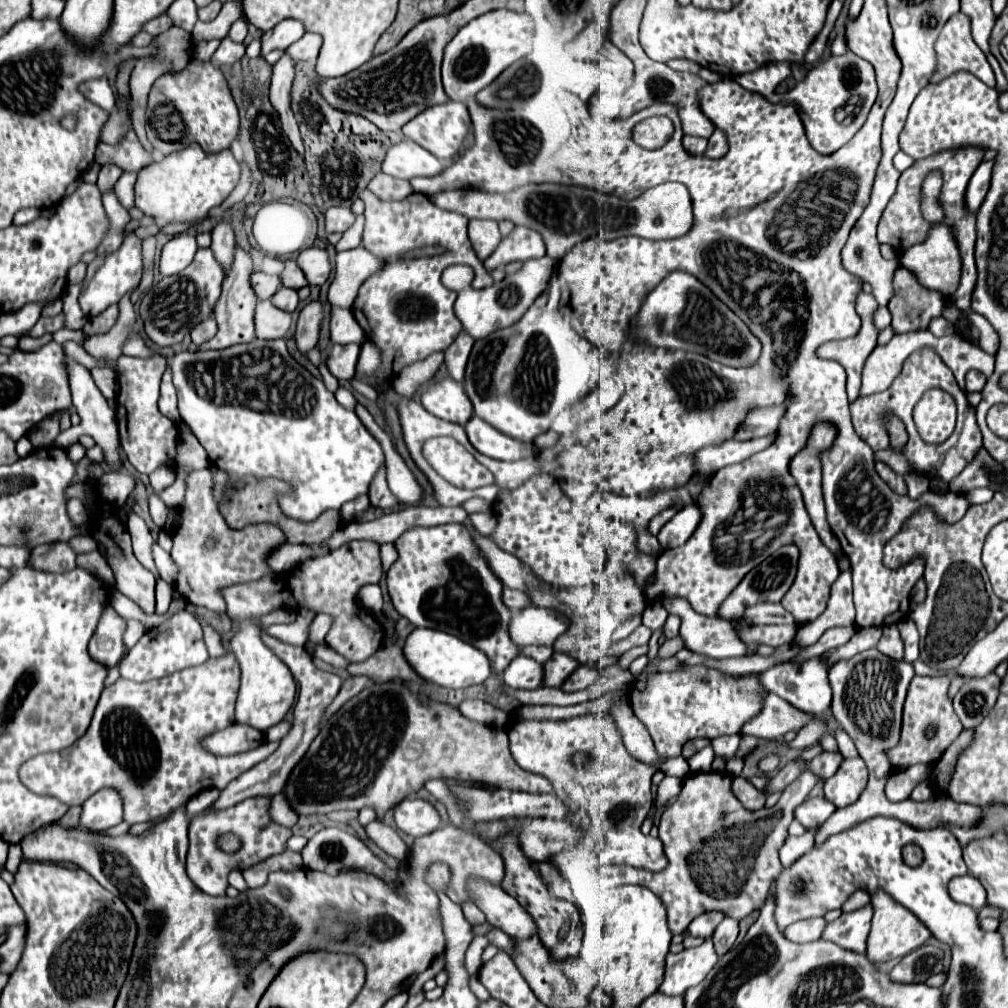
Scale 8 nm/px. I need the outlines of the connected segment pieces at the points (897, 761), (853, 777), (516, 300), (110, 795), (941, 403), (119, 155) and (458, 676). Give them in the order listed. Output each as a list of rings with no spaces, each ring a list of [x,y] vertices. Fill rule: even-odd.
[[[914,677],[910,687],[908,687],[908,697],[904,703],[904,715],[902,715],[902,733],[900,741],[896,747],[886,751],[886,757],[892,765],[892,771],[898,771],[902,767],[910,767],[916,763],[926,763],[926,765],[936,765],[944,753],[944,749],[958,737],[958,733],[964,729],[962,723],[958,721],[954,709],[952,709],[952,699],[948,697],[948,687],[950,687],[950,677]],[[934,727],[934,735],[928,737],[926,731]]]
[[[860,757],[844,759],[834,777],[824,780],[824,795],[836,808],[854,803],[866,787],[868,769]]]
[[[544,255],[540,259],[526,261],[516,273],[506,275],[500,283],[494,283],[486,289],[473,289],[469,285],[469,270],[473,269],[465,265],[453,265],[443,271],[442,283],[457,293],[454,313],[460,319],[464,331],[474,339],[484,339],[496,329],[510,327],[512,323],[516,323],[526,313],[526,309],[534,303],[534,299],[548,287],[554,269],[556,269],[556,261]],[[449,278],[456,278],[450,282],[450,286]]]
[[[102,789],[82,805],[82,827],[104,831],[122,821],[120,795],[114,789]]]
[[[930,389],[914,407],[914,421],[922,439],[942,443],[950,437],[956,423],[957,409],[954,399],[942,389]]]
[[[128,131],[116,145],[102,143],[96,149],[96,163],[100,165],[116,165],[124,171],[138,173],[142,167],[150,165],[150,153],[146,153],[134,131]]]
[[[414,629],[404,643],[404,655],[412,669],[426,681],[450,687],[450,689],[460,689],[460,687],[470,687],[470,685],[480,685],[488,677],[492,677],[492,663],[482,653],[470,643],[464,643],[462,639],[448,635],[444,631],[436,629]]]

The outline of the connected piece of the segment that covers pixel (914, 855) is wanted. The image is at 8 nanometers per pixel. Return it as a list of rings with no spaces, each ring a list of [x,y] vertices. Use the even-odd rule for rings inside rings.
[[[906,845],[902,849],[902,857],[906,861],[906,865],[910,867],[918,867],[922,863],[922,849],[918,845]]]

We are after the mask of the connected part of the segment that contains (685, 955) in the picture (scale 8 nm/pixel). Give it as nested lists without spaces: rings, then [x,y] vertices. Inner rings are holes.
[[[706,939],[694,949],[684,949],[680,953],[668,953],[666,975],[660,991],[664,995],[684,995],[686,989],[698,985],[710,969],[716,965],[718,957],[712,939]]]

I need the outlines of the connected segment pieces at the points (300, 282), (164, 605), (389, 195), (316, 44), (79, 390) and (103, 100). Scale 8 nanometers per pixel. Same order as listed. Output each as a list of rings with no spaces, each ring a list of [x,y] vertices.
[[[288,261],[286,269],[282,271],[282,285],[290,287],[290,289],[302,289],[302,287],[308,285],[308,281],[306,281],[302,269],[296,263]]]
[[[158,579],[156,581],[156,613],[158,615],[166,613],[170,607],[170,601],[172,601],[172,585]]]
[[[378,173],[378,177],[374,177],[370,181],[368,189],[382,201],[398,201],[398,199],[406,199],[410,193],[414,193],[414,189],[408,181],[394,179],[386,173]]]
[[[306,33],[300,41],[292,43],[286,51],[292,55],[294,61],[308,61],[314,63],[318,59],[318,49],[322,47],[322,35]]]
[[[68,355],[64,357],[64,365],[66,365],[66,371],[68,371],[68,383],[70,383],[70,391],[72,391],[72,405],[74,405],[76,413],[80,415],[82,423],[78,427],[70,427],[66,431],[60,431],[58,437],[54,439],[54,445],[66,449],[66,447],[74,445],[80,435],[90,435],[104,449],[106,463],[112,465],[114,469],[118,469],[122,465],[122,459],[118,457],[118,443],[120,443],[120,439],[118,439],[118,425],[116,425],[116,413],[114,413],[114,409],[108,405],[108,401],[104,399],[104,395],[98,391],[94,379],[90,375],[90,371],[84,365],[80,365],[76,359],[72,359]]]
[[[106,77],[102,79],[94,79],[94,81],[86,81],[80,85],[80,91],[96,105],[100,105],[106,111],[114,111],[116,109],[116,99],[114,99],[114,91],[108,85]]]

